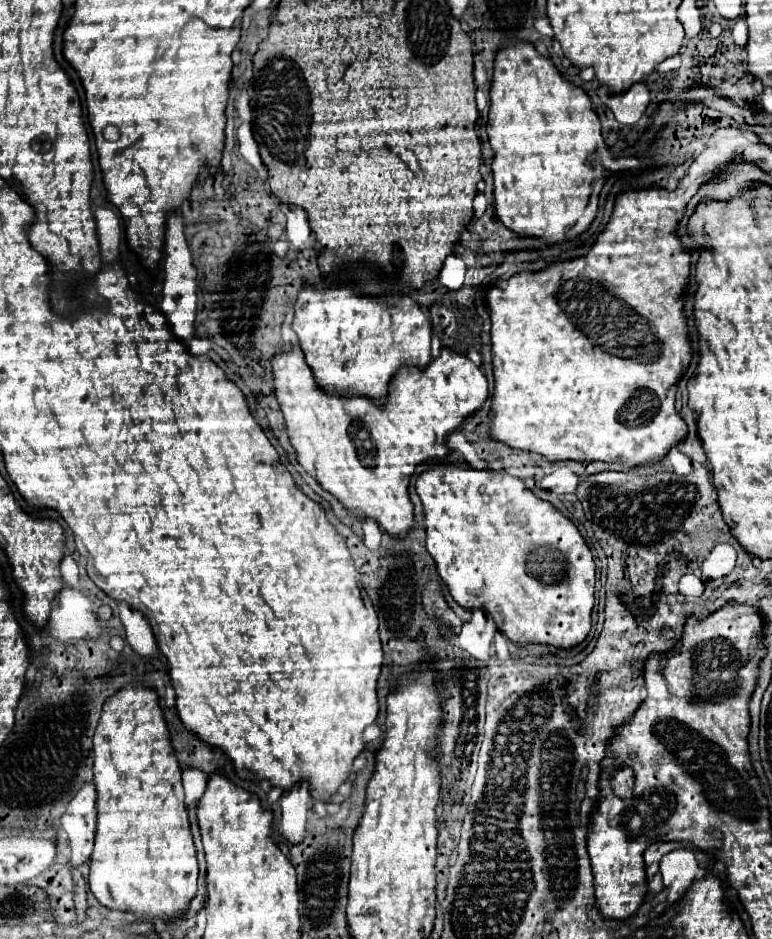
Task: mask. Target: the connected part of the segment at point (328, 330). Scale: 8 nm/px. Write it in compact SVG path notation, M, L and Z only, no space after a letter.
M304 286L294 304L292 330L300 340L300 348L304 352L306 364L314 372L316 384L320 386L320 390L332 396L364 396L374 400L376 404L384 404L388 396L388 384L400 368L408 366L422 370L432 360L430 320L426 318L422 308L418 308L408 296L398 298L394 304L388 304L386 300L360 296L354 292L352 286L334 286L326 290L314 290L310 286Z

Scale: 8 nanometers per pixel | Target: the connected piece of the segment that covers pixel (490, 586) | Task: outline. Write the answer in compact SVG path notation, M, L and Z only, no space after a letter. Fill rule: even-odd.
M436 464L430 468L430 472L420 474L416 482L416 492L424 504L424 516L426 516L426 548L430 556L434 558L434 564L438 568L440 578L448 586L448 592L452 598L466 610L484 610L488 616L492 616L496 628L514 644L528 646L528 644L548 644L554 648L570 650L584 642L592 630L592 608L594 608L594 584L596 584L596 564L592 558L590 548L586 546L584 538L580 536L578 528L562 514L558 512L550 502L540 500L534 492L530 492L522 480L506 474L506 472L494 472L494 470L464 470L452 464Z

